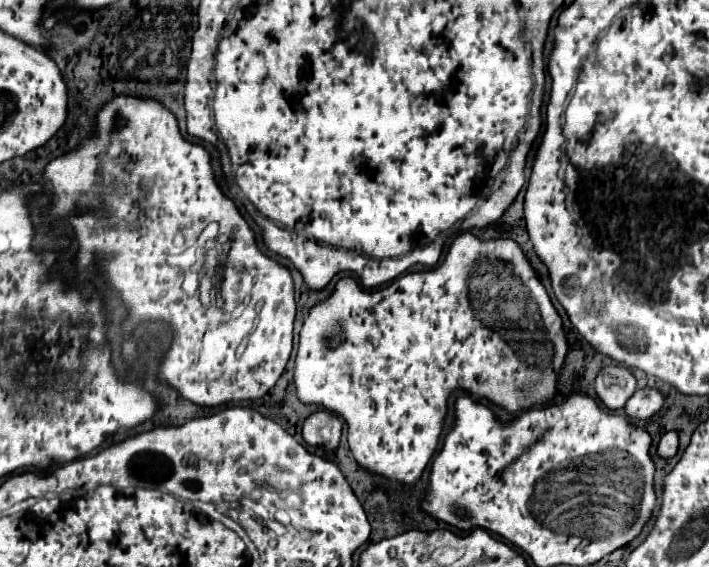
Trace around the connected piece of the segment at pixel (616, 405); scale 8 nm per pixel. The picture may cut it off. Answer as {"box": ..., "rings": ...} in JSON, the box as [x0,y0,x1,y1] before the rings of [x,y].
{"box":[596,366,636,410],"rings":[[[604,366],[596,376],[596,392],[608,410],[620,410],[636,392],[636,378],[626,366]]]}

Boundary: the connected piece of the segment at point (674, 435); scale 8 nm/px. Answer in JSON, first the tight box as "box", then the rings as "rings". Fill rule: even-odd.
{"box":[658,430,678,458],"rings":[[[670,430],[658,442],[658,456],[672,458],[676,454],[676,450],[678,450],[678,432],[676,430]]]}

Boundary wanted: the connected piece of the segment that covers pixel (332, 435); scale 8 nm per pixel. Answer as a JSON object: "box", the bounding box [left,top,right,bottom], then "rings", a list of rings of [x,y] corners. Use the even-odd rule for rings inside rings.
{"box":[302,410,342,450],"rings":[[[316,410],[302,424],[302,438],[314,446],[324,450],[334,450],[342,436],[342,422],[334,412]]]}

